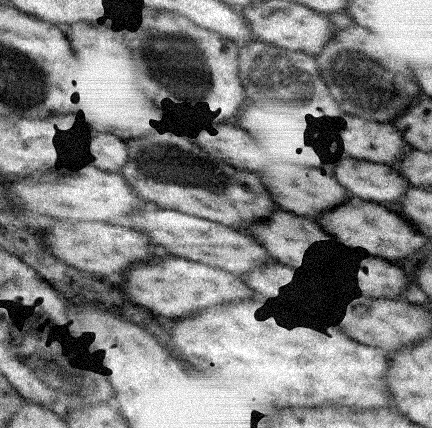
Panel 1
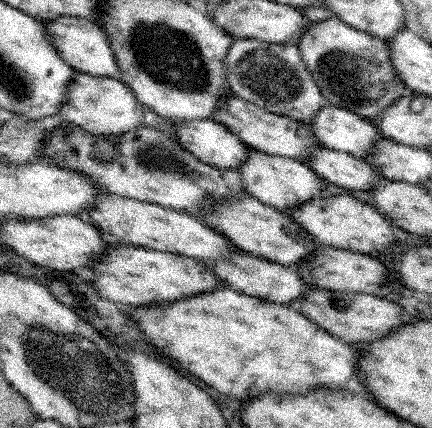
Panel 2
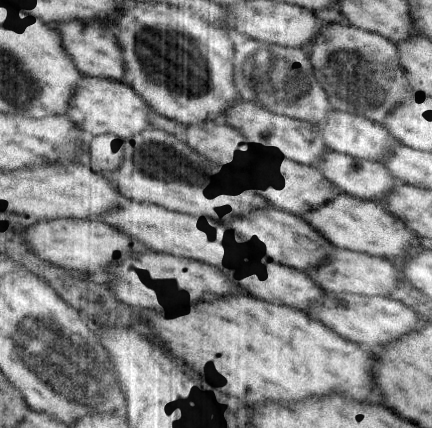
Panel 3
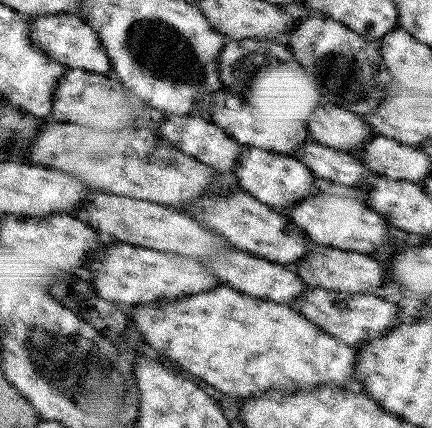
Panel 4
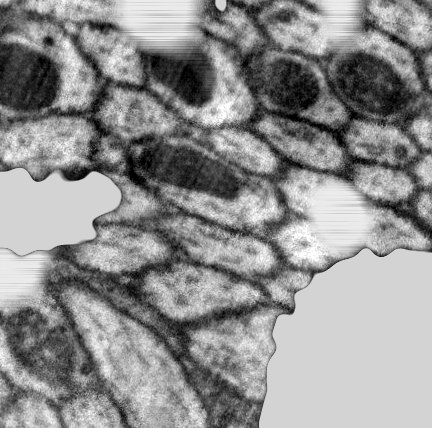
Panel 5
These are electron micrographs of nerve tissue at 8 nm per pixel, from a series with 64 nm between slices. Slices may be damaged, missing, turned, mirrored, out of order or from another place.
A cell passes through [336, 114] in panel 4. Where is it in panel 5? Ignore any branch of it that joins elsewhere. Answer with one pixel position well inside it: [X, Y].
[368, 141]

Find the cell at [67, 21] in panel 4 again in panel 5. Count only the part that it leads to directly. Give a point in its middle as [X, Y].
[117, 55]

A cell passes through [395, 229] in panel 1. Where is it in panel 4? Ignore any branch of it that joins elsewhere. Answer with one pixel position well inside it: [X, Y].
[343, 223]

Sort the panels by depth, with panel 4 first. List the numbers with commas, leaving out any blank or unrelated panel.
4, 2, 3, 1, 5

